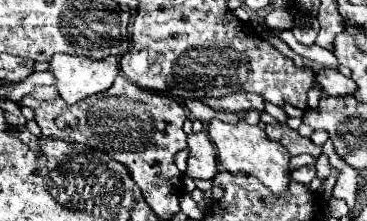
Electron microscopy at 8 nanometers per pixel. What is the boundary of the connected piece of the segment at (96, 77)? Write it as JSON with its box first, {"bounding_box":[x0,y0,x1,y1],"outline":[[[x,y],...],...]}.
{"bounding_box":[48,54,118,104],"outline":[[[56,54],[50,60],[48,72],[56,78],[56,90],[66,104],[106,92],[118,76],[118,58],[108,56],[106,60],[92,60],[86,56]]]}

